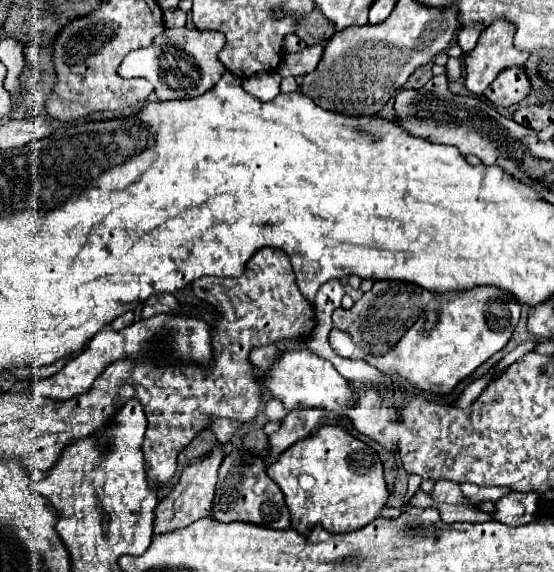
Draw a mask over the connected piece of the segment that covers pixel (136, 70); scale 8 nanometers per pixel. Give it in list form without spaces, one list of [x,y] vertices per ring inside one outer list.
[[[166,29],[146,49],[128,53],[118,69],[122,77],[144,77],[152,81],[154,93],[160,99],[192,99],[204,95],[224,75],[224,65],[218,59],[220,49],[226,45],[222,33],[198,31],[198,29]]]

